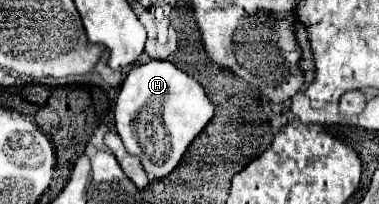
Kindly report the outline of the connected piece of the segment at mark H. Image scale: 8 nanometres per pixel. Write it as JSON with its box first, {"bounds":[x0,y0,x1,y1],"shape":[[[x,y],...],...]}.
{"bounds":[115,60,213,178],"shape":[[[151,60],[131,68],[115,106],[115,128],[127,150],[143,162],[149,178],[167,176],[211,118],[213,104],[203,86],[165,60]]]}

